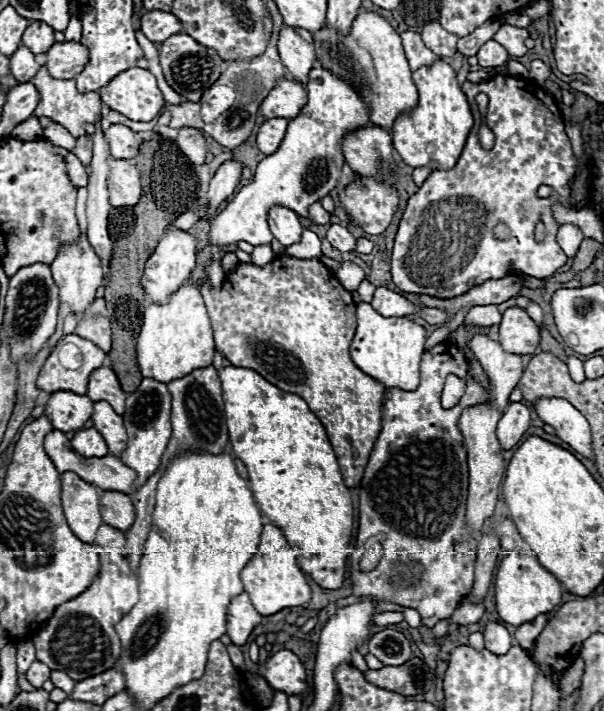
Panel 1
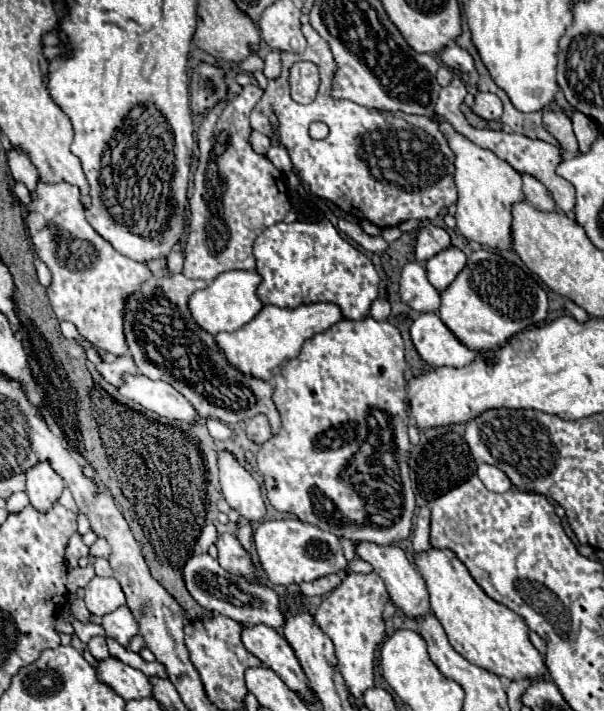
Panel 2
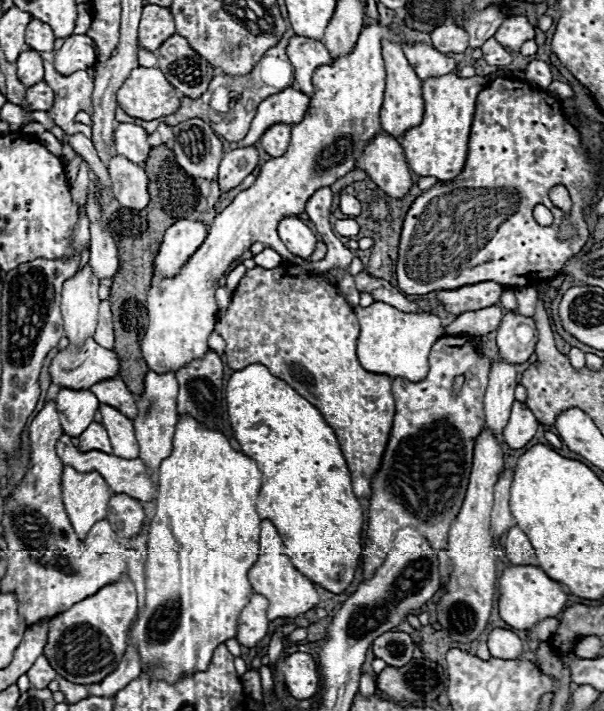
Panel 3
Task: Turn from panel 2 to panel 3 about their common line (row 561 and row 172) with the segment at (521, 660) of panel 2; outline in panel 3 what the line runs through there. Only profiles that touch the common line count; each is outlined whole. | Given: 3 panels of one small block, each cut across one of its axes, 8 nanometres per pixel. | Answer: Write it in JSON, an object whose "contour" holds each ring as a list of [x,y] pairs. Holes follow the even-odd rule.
{"contour":[[[454,72],[422,80],[424,118],[420,126],[406,130],[398,138],[404,148],[408,166],[418,176],[434,176],[446,182],[456,178],[462,172],[466,164],[470,126],[474,120],[474,100],[476,100],[476,94],[484,88],[484,84],[486,84],[486,78],[482,76],[460,78]]]}

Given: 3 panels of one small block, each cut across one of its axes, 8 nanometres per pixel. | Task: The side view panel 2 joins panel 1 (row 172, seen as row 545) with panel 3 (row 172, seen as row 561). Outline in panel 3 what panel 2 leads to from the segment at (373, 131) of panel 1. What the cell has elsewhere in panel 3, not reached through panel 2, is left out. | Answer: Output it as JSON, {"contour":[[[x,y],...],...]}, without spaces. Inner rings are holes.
{"contour":[[[378,134],[366,144],[356,170],[364,170],[390,198],[402,198],[414,184],[400,142],[388,134]]]}

